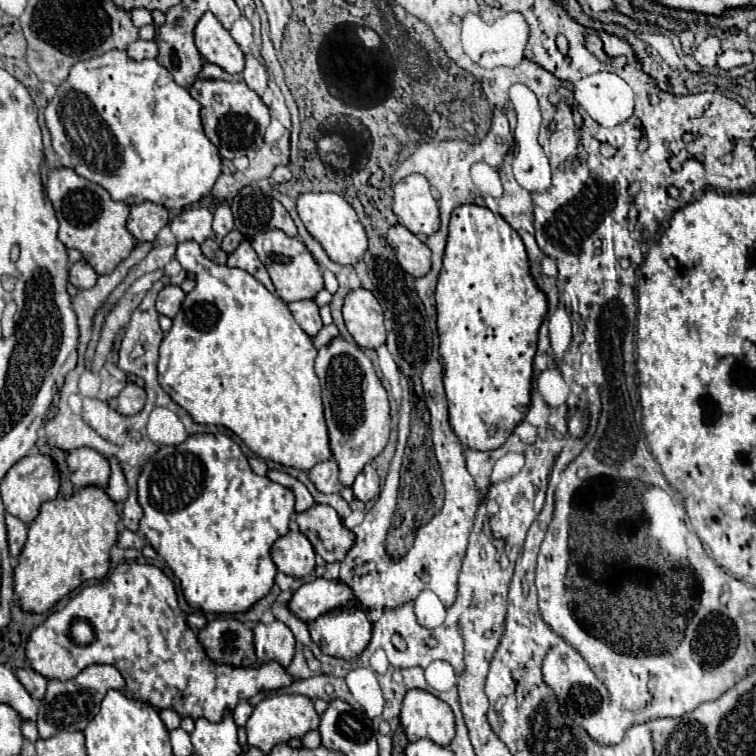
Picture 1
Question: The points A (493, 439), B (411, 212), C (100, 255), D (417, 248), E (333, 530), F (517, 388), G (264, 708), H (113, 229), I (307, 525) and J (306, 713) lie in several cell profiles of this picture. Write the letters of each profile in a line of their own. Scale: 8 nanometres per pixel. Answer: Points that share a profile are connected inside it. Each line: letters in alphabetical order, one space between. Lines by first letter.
A F
B
C H
D
E I
G J

